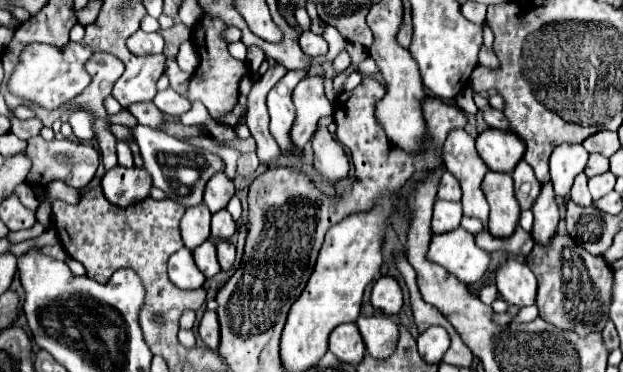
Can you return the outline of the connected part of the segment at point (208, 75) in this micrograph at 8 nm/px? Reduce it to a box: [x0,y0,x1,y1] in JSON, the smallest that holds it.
[188,16,254,128]

